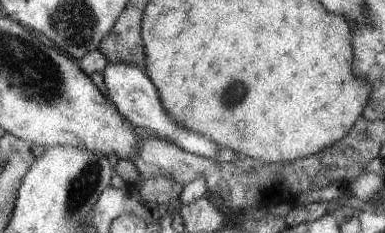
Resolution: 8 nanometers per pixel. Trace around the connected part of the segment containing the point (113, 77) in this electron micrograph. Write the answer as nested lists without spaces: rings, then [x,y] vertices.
[[[108,62],[106,67],[99,73],[102,75],[109,101],[132,127],[144,127],[146,131],[154,133],[156,137],[162,137],[162,139],[170,141],[170,143],[176,145],[178,149],[182,149],[182,151],[186,151],[186,153],[190,153],[190,155],[196,155],[196,157],[204,157],[204,159],[208,159],[208,161],[218,162],[219,145],[216,145],[214,141],[210,141],[208,137],[204,137],[204,135],[186,131],[184,127],[176,125],[176,123],[172,121],[172,117],[162,109],[156,88],[140,67],[128,63]]]

